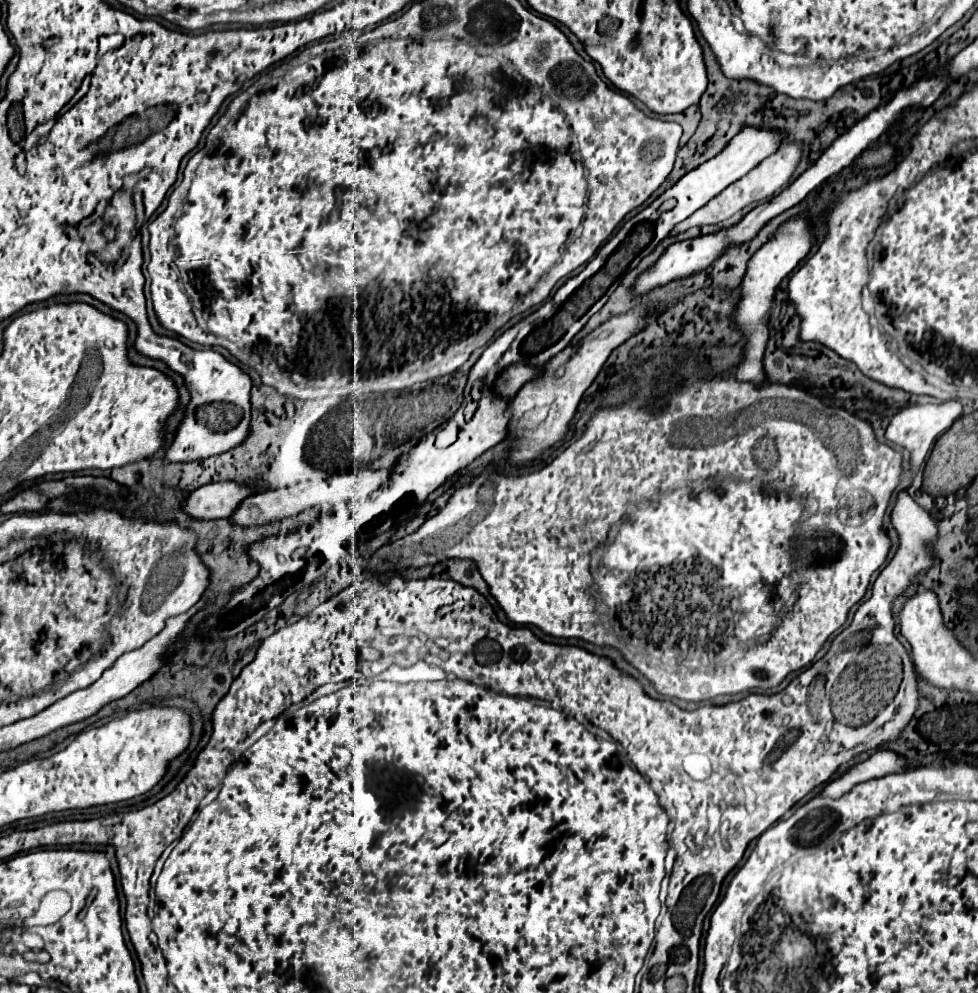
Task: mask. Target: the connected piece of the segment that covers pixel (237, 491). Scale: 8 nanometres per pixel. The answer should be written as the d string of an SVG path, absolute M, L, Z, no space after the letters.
M212 482L190 492L182 502L182 510L194 520L220 520L228 518L250 494L252 488L236 482Z

